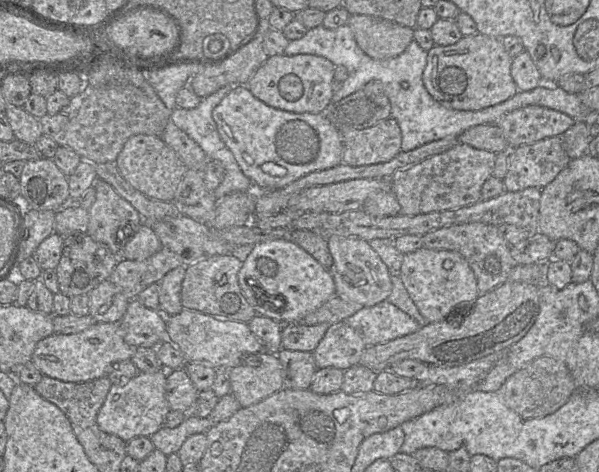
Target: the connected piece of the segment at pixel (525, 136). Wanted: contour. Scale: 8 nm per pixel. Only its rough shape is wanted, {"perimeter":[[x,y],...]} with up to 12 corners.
{"perimeter":[[530,105],[497,125],[510,149],[562,136],[570,116]]}

